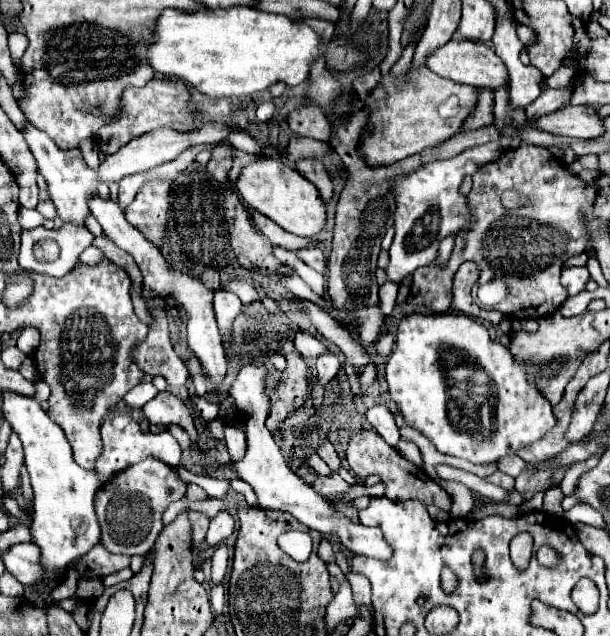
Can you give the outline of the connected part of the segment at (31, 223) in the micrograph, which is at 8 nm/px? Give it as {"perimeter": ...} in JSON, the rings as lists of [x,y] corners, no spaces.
{"perimeter":[[[20,207],[20,211],[18,211],[18,221],[20,221],[20,227],[22,229],[36,229],[36,227],[40,227],[44,221],[46,221],[46,217],[44,215],[40,215],[36,209],[24,209],[24,207]]]}

